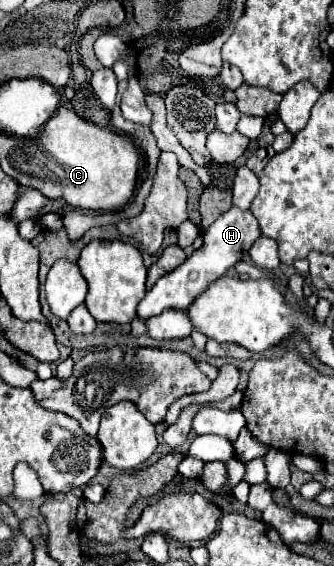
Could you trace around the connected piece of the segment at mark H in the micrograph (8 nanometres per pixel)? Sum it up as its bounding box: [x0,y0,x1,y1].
[138,207,260,319]

